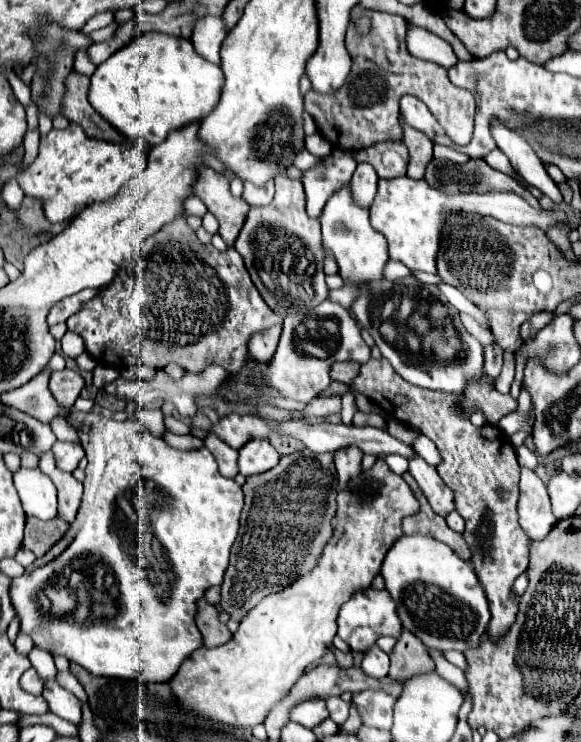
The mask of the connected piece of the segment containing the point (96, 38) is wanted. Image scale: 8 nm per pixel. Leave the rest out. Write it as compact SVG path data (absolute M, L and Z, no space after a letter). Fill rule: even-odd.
M112 22L112 24L106 26L106 28L94 30L94 34L92 34L90 38L92 38L92 42L104 42L104 40L110 40L110 36L116 32L116 28L118 28L118 22Z

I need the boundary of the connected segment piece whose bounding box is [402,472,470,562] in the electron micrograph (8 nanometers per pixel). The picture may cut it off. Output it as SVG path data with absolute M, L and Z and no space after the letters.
M404 472L402 478L408 482L408 486L412 488L412 492L416 494L416 498L420 500L420 506L422 506L418 514L408 516L408 518L402 520L404 534L422 534L422 536L428 536L428 534L430 534L430 538L448 544L460 558L464 558L466 562L470 562L470 548L466 546L462 534L450 530L448 524L446 524L446 520L444 520L442 516L438 516L438 514L430 508L428 500L422 496L422 490L418 488L416 480L414 480L408 472Z

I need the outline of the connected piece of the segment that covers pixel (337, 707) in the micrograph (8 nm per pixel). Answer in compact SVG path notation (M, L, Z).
M328 698L326 700L326 708L328 708L328 712L330 712L330 718L338 724L338 726L342 726L344 722L346 722L346 718L348 718L348 710L350 710L350 704L348 702L344 702L342 698Z

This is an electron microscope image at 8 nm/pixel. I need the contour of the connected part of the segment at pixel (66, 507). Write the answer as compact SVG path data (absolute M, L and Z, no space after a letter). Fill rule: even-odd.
M44 452L40 456L40 464L38 468L48 474L52 478L52 482L58 488L58 516L64 518L66 522L72 522L78 506L80 506L80 498L82 498L82 482L78 482L70 472L62 472L56 464L54 464L54 454Z

